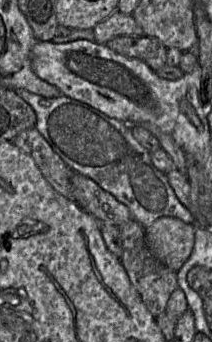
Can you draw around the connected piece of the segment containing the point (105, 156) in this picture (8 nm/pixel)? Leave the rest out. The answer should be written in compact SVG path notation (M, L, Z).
M25 89L16 91L34 109L35 128L63 162L112 194L145 228L162 217L178 218L187 224L195 223L191 211L177 198L166 174L154 166L150 152L133 136L132 126L65 95L45 98Z

